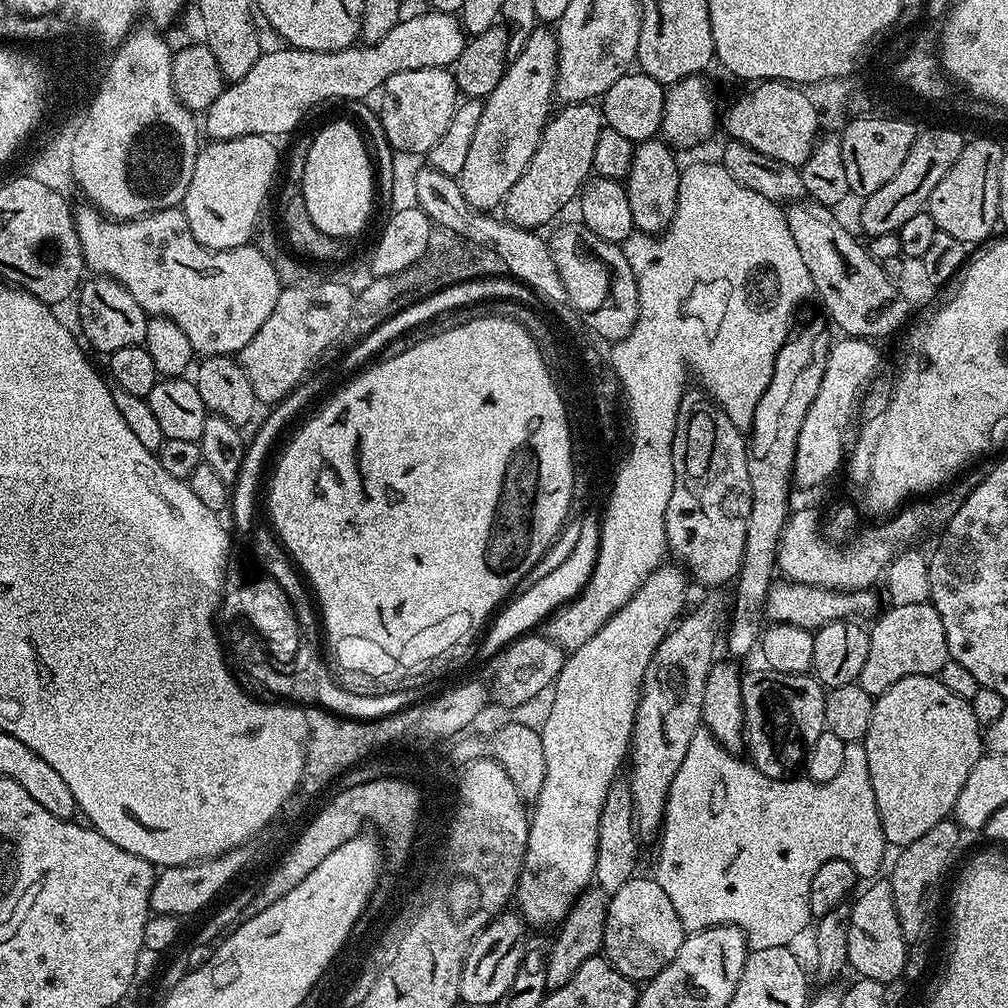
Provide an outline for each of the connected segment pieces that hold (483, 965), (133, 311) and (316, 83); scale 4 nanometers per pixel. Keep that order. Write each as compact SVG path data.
M505 911L490 921L486 928L481 928L464 959L460 979L460 1000L468 1004L499 1005L508 995L510 982L514 982L514 974L518 974L525 943L526 925L515 911Z
M96 274L91 278L85 279L78 289L80 328L85 336L83 339L88 339L103 354L126 350L126 346L143 345L150 317L142 310L142 306L138 306L134 294L130 294L125 284L119 284L109 276Z
M427 10L417 16L402 18L377 44L364 44L334 50L333 52L315 52L314 50L302 50L291 46L280 46L277 52L265 51L254 62L250 74L246 74L241 80L233 80L224 87L214 98L214 102L208 111L203 113L202 128L209 132L212 140L229 140L239 136L266 136L277 138L292 132L300 124L300 119L311 110L315 104L323 100L344 100L343 102L360 102L372 91L383 89L384 83L394 74L402 74L402 70L422 70L423 68L448 68L455 65L463 52L466 43L464 26L460 22L459 15L451 12L437 12Z

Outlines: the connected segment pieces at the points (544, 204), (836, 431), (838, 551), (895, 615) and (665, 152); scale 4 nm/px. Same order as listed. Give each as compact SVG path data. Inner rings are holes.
M587 101L563 105L561 109L549 119L530 165L504 199L505 219L520 228L536 230L548 223L564 206L577 199L591 175L595 145L604 127L602 111Z
M840 338L828 349L826 374L822 374L822 386L810 410L806 410L806 422L798 430L796 456L792 460L792 475L795 483L804 488L816 488L824 484L836 471L841 471L846 460L846 440L844 431L852 420L852 411L860 400L860 391L872 380L876 367L880 364L877 346L871 339Z
M916 502L911 506L904 506L895 514L881 519L879 522L868 522L865 528L860 528L860 520L856 517L857 509L840 508L832 516L832 529L827 532L820 528L820 516L812 508L800 508L789 515L786 526L780 535L778 549L778 572L785 581L794 584L809 584L833 588L839 592L857 592L863 588L871 589L872 583L879 581L888 570L888 565L905 551L904 548L923 528L928 528L935 522L936 516L928 502Z
M931 602L916 605L893 604L887 610L889 612L881 611L875 617L876 625L868 632L866 666L862 666L862 674L858 681L860 688L866 690L866 694L870 694L873 698L882 695L887 688L894 686L894 682L902 678L936 676L945 662L950 659L946 646L946 630L942 630L942 618Z
M663 139L643 140L635 145L635 149L626 177L633 226L638 232L659 234L672 224L674 210L678 206L678 182L682 168L681 165L676 165L676 160L672 157L673 149Z

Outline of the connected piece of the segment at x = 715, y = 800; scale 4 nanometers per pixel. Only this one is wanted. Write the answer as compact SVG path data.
M700 727L694 734L694 738L690 738L690 746L686 749L686 758L682 758L682 766L678 766L678 774L674 774L674 782L670 786L668 791L668 797L666 798L666 806L664 807L664 822L658 833L658 839L660 839L660 853L656 856L656 872L654 872L654 878L658 882L658 886L662 886L662 890L666 890L666 895L670 898L670 902L674 906L675 912L678 913L678 918L682 922L685 933L700 932L704 928L716 928L720 924L732 924L736 928L743 930L745 936L748 938L748 946L751 950L770 950L770 946L782 946L783 948L789 947L804 932L804 927L807 926L808 920L813 919L812 911L810 910L810 882L814 882L814 874L818 874L818 869L822 866L826 866L826 862L831 860L841 860L842 862L850 862L850 866L854 866L857 877L864 878L864 876L872 876L868 878L876 878L880 872L880 867L884 864L884 848L886 849L886 841L884 839L884 831L882 830L882 822L878 818L878 802L874 802L874 786L870 786L870 766L866 763L866 750L863 743L860 742L848 742L846 743L846 762L842 766L842 770L838 773L838 778L830 778L828 784L816 784L814 781L807 778L785 778L782 780L771 780L766 774L762 774L756 767L753 766L747 759L741 758L739 755L727 752L719 742L717 742L715 736L711 731L705 727Z

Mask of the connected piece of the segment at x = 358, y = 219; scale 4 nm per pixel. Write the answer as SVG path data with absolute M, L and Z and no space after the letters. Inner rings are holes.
M343 119L326 125L316 137L311 137L300 189L306 198L306 210L322 234L353 238L372 216L374 177L363 136L351 119Z

